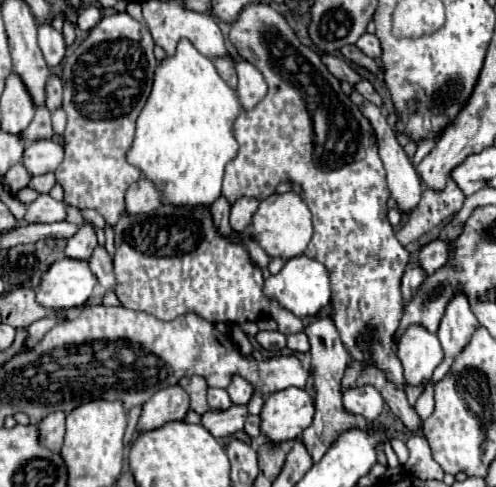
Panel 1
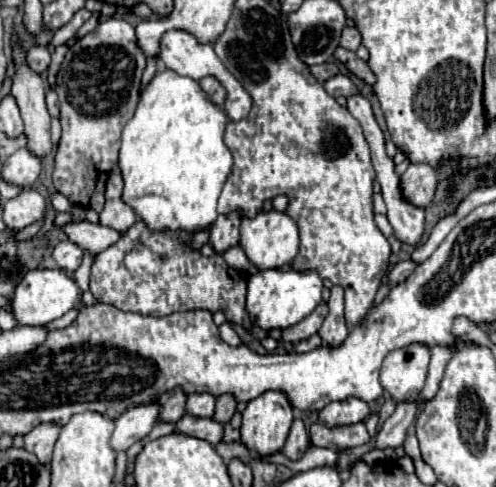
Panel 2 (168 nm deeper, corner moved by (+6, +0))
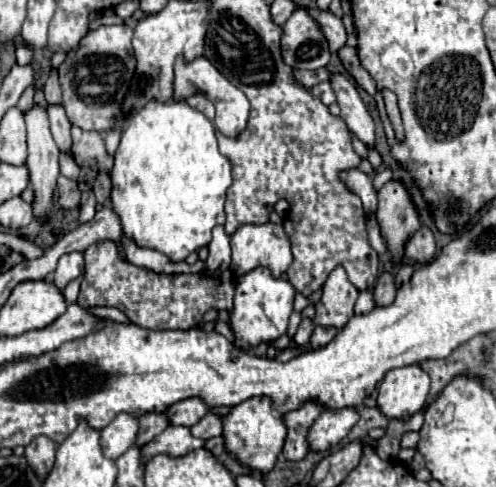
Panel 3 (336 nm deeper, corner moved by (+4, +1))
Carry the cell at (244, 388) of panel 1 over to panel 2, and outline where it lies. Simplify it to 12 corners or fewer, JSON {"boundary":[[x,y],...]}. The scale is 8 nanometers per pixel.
{"boundary":[[221,395],[213,419],[227,423],[235,413],[235,399]]}

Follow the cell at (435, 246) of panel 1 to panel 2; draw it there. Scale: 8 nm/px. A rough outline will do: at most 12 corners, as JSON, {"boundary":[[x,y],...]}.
{"boundary":[[413,261],[393,265],[387,279],[389,287],[405,281],[413,273]]}

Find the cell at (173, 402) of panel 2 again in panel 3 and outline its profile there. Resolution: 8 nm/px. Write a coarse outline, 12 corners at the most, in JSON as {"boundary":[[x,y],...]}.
{"boundary":[[147,412],[139,418],[137,444],[145,446],[169,426],[167,412]]}

